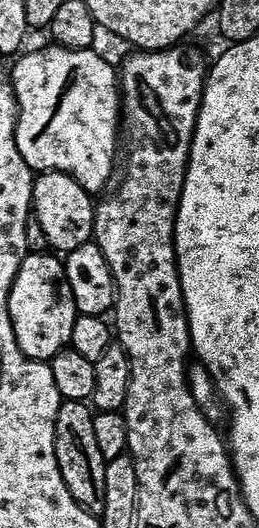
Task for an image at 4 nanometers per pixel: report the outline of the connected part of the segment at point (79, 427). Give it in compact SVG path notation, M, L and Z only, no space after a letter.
M62 401L59 412L55 416L55 460L59 464L59 472L63 476L63 484L67 484L67 492L75 496L75 500L85 510L100 512L103 508L103 472L106 459L99 452L99 444L95 441L93 429L94 411L88 401Z

